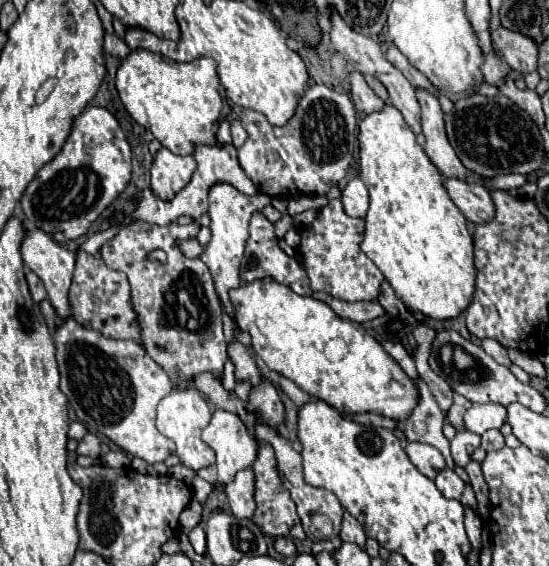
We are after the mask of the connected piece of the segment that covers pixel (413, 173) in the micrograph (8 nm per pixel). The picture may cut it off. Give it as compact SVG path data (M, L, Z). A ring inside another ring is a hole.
M386 104L384 110L368 114L360 122L360 178L370 190L370 210L366 214L366 232L360 244L362 252L378 266L396 296L412 312L420 312L432 320L452 320L466 310L474 296L476 266L474 244L468 232L468 220L450 200L438 168L430 162L424 148L404 122L402 114Z

